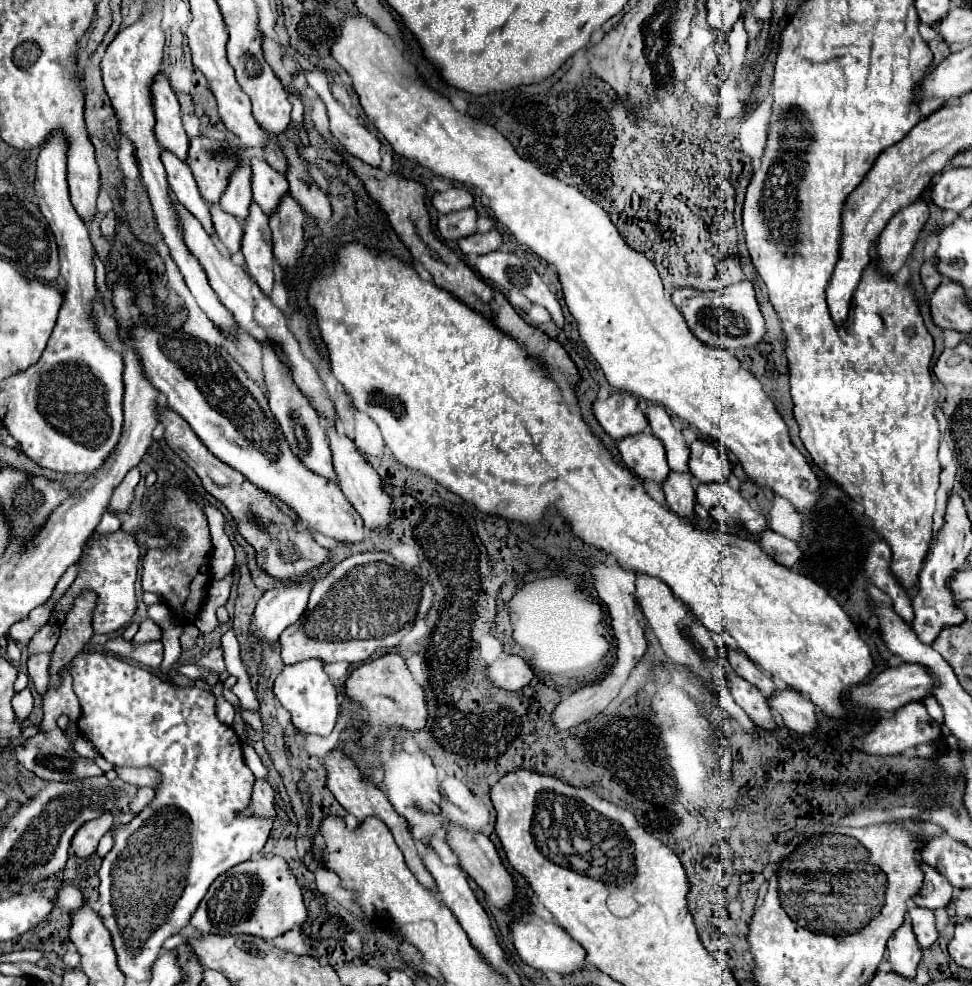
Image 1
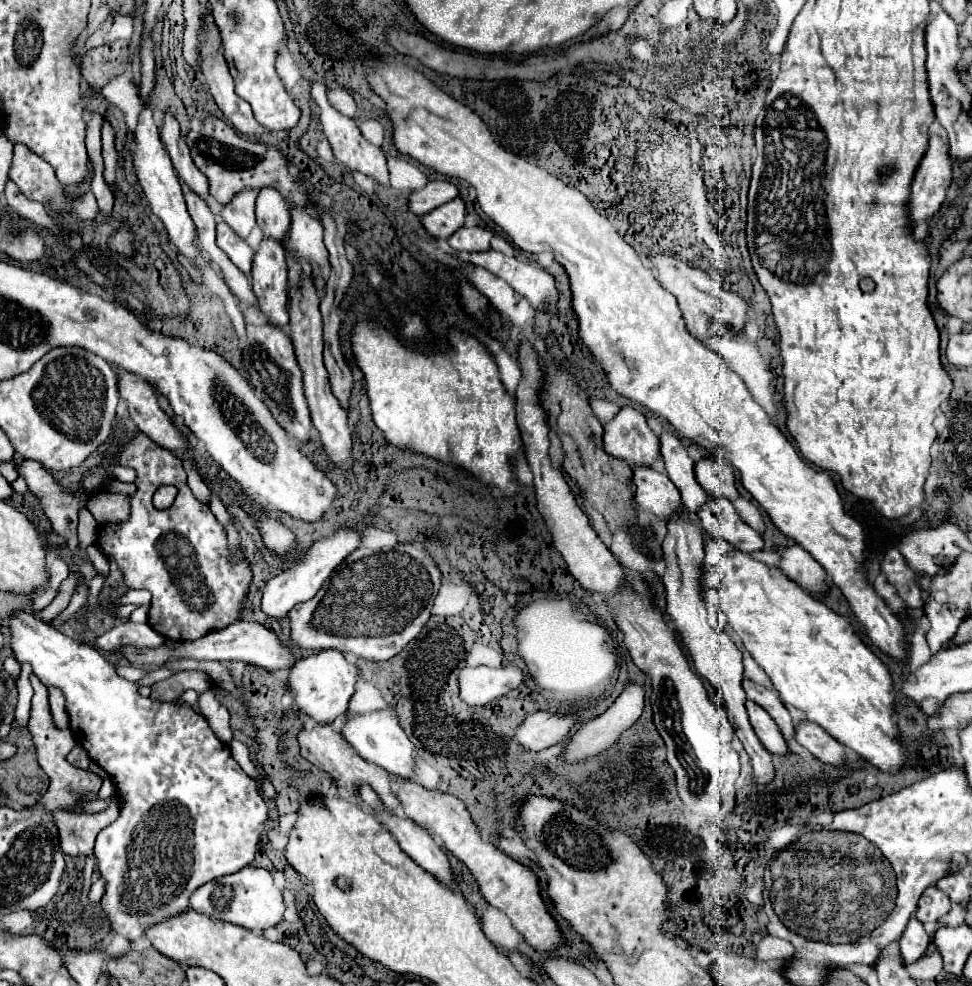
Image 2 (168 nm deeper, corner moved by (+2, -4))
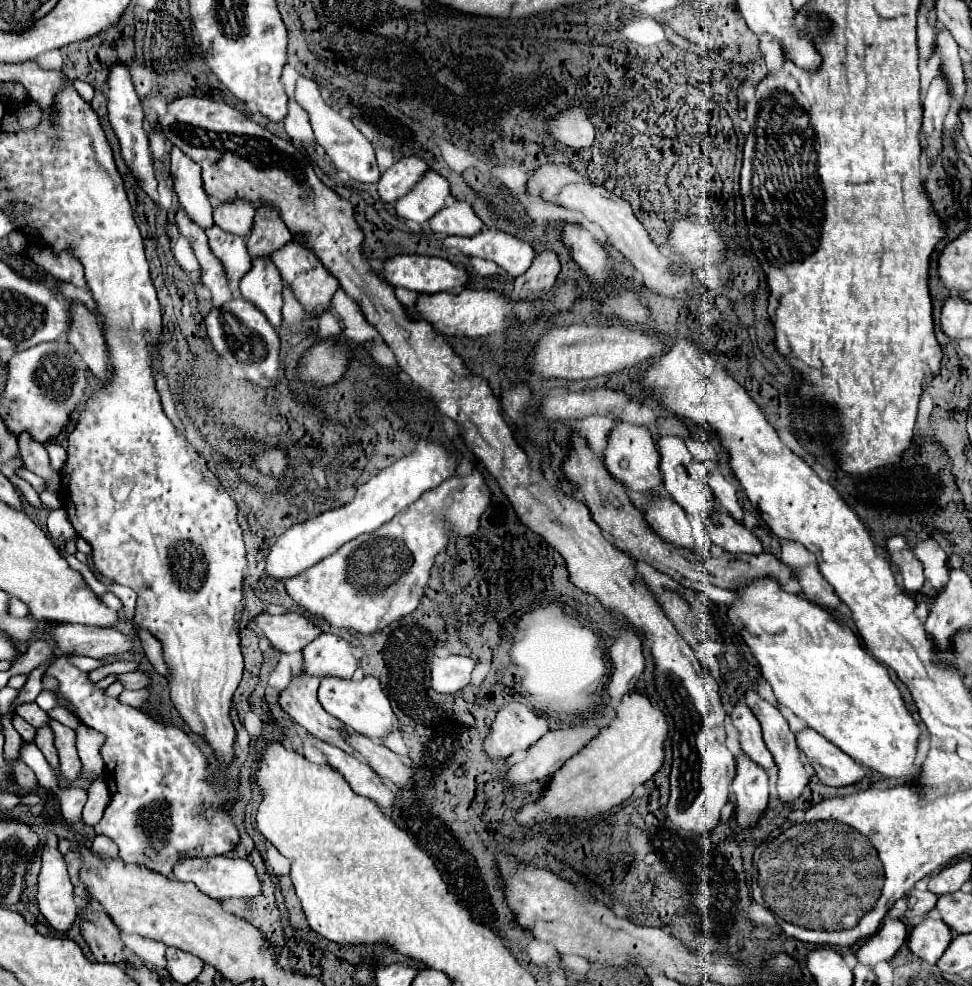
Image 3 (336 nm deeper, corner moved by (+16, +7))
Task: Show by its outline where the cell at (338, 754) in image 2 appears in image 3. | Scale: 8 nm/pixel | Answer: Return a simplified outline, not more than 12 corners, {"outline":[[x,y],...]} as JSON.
{"outline":[[294,677],[280,707],[308,735],[356,755],[346,725],[318,701],[320,679]]}

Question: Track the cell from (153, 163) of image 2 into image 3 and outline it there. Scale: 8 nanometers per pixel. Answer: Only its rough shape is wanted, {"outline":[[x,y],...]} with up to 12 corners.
{"outline":[[124,65],[110,67],[108,119],[138,187],[158,203],[144,111]]}

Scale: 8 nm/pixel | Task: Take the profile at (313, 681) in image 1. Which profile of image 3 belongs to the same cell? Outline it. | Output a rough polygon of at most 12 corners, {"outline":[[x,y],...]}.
{"outline":[[336,635],[302,649],[302,673],[350,679],[356,657]]}

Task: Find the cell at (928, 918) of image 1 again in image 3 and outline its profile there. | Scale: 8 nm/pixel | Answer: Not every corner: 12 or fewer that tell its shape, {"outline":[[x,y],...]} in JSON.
{"outline":[[886,917],[856,951],[864,965],[890,961],[904,945],[904,921]]}

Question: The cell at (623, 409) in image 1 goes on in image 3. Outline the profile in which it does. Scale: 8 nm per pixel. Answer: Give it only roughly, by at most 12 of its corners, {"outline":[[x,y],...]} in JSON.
{"outline":[[614,421],[604,465],[632,491],[660,485],[646,427]]}

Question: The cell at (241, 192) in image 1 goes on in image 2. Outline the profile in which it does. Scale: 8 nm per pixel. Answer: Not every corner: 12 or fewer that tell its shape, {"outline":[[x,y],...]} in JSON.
{"outline":[[254,190],[236,194],[220,212],[246,238],[256,226]]}

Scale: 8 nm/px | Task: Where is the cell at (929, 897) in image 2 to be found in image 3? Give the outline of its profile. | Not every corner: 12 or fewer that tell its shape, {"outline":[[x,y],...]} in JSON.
{"outline":[[912,889],[906,895],[906,917],[926,915],[938,895]]}

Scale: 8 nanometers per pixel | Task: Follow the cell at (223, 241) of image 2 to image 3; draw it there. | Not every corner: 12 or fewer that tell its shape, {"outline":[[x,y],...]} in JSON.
{"outline":[[206,229],[212,253],[224,263],[230,281],[250,269],[246,239]]}

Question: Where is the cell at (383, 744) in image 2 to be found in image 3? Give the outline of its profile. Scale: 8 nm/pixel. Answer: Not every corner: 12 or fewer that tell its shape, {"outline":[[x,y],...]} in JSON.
{"outline":[[324,677],[320,705],[370,739],[392,733],[376,677]]}

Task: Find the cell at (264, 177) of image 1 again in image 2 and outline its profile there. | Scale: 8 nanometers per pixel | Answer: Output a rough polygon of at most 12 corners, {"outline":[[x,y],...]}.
{"outline":[[274,188],[258,192],[256,218],[264,238],[290,230],[290,210]]}

